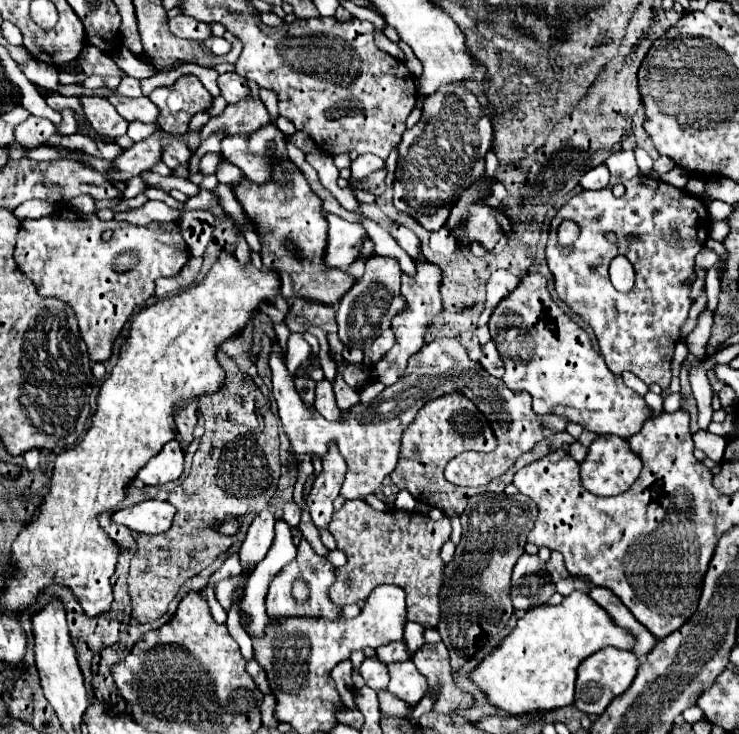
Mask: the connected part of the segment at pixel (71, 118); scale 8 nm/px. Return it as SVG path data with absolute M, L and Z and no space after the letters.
M64 109L62 111L62 123L58 125L58 131L62 133L62 135L72 135L72 133L76 133L76 129L78 129L78 119L76 119L76 113L74 113L74 109Z

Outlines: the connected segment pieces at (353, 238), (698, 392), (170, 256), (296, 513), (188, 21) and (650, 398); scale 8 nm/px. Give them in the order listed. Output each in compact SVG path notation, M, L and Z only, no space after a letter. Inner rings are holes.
M326 213L326 221L328 221L328 243L322 265L348 271L350 263L360 253L362 239L366 237L366 229L362 225L348 223L332 213Z
M704 367L690 369L690 385L692 385L696 405L698 405L698 425L700 429L706 429L708 423L712 421L714 411L712 411L712 387L708 383Z
M74 213L74 217L66 219L58 215L24 219L20 223L14 259L20 271L32 277L44 297L54 295L72 305L90 359L106 361L126 321L138 309L144 309L146 299L154 295L154 281L176 275L188 263L190 249L178 223L126 223L126 229L122 229L114 221L98 219L96 213ZM106 229L114 229L110 241L102 237Z
M290 501L288 505L284 505L284 521L290 523L290 527L298 527L300 523L301 509L298 509L298 505L294 501Z
M176 15L174 19L170 19L170 31L182 39L198 39L198 41L204 41L212 35L208 23L196 21L188 15Z
M648 391L644 398L647 406L652 409L650 411L653 417L658 416L663 411L663 398L661 395Z

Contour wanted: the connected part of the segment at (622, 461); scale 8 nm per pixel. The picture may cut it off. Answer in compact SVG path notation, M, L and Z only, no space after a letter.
M598 435L592 445L588 447L588 455L580 465L580 475L584 487L594 495L620 495L624 493L640 475L640 459L636 453L630 451L628 443L616 435Z

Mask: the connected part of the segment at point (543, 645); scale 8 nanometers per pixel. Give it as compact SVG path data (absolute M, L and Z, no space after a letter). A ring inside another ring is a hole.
M574 591L572 595L564 597L560 605L540 605L530 609L526 615L518 619L518 625L506 635L496 649L488 657L484 657L472 671L472 683L486 695L488 703L506 715L522 715L532 711L552 711L574 703L574 681L576 681L576 667L588 655L604 649L604 647L618 647L618 649L632 649L632 635L628 631L620 631L620 627L612 625L606 611L596 605L586 593Z

